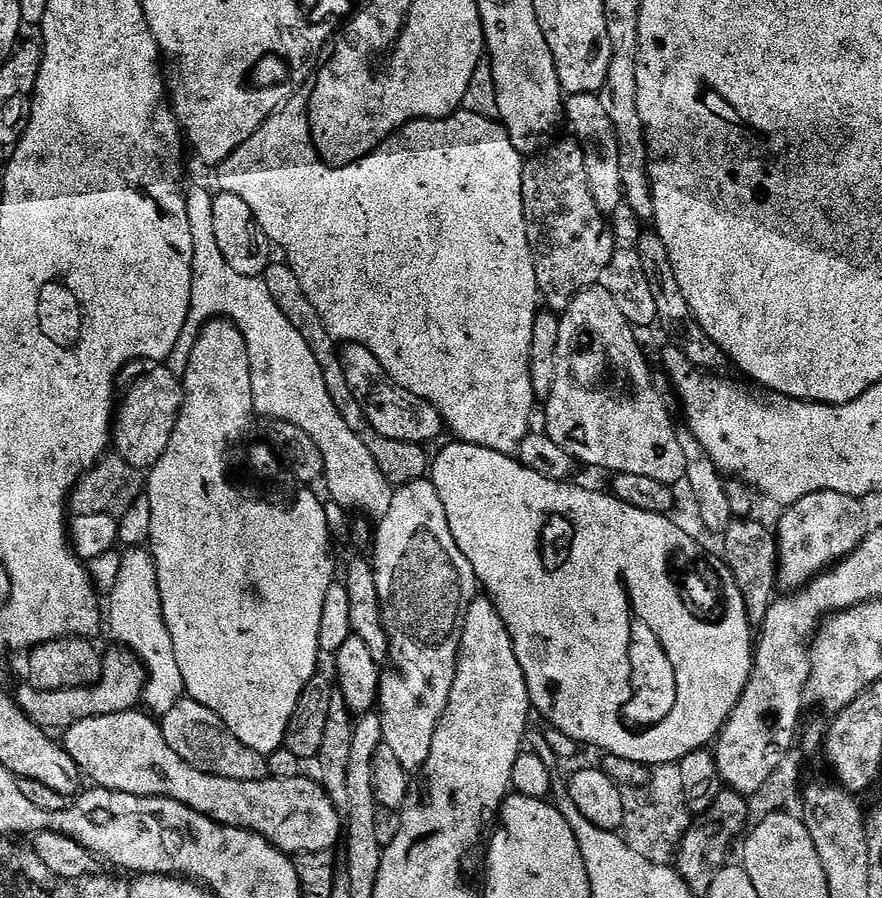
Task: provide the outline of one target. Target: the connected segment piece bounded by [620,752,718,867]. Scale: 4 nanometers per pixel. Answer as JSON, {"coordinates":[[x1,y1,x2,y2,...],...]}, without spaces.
{"coordinates":[[707,752,692,753,682,759,668,764,662,764,653,769,652,782,648,796,642,799,641,794,634,790,623,801,623,822,620,827,621,836,627,846,648,862,660,867,667,867,673,863,677,846,683,836,678,830,678,820,682,812,692,803,698,792,717,773,715,757]]}

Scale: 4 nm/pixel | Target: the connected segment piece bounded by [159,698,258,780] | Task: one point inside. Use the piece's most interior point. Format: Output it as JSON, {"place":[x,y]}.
{"place":[194,733]}

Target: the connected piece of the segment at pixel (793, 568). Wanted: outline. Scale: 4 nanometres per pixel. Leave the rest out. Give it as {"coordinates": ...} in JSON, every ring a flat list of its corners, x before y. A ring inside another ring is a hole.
{"coordinates":[[837,492,806,494,783,509,780,529,775,529,775,551,778,553,778,584,784,590,803,588,809,580,849,556,863,542,866,527,856,509,857,497]]}

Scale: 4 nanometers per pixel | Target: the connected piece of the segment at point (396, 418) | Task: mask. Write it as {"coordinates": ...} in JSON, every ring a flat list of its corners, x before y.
{"coordinates":[[347,343,343,348,340,364,344,380,355,400,364,411,368,424,384,440,397,440,400,446,424,446,440,432,444,423,432,407,412,403,396,386,384,376,379,362,360,344]]}

